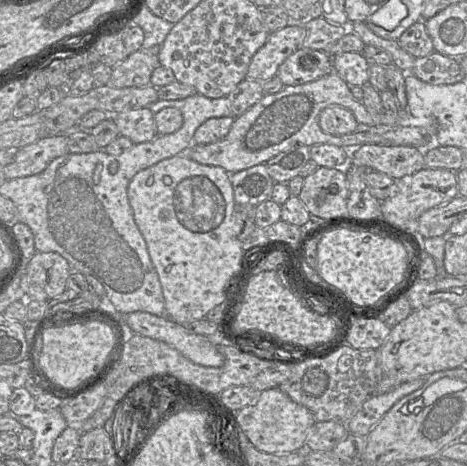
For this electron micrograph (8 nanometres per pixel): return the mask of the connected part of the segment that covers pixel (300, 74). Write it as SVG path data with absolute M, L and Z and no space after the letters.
M300 48L280 65L277 77L285 86L292 86L315 81L332 71L332 57L327 52Z

